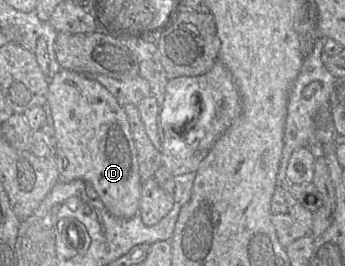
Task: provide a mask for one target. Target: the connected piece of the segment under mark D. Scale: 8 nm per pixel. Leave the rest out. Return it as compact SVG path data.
M62 69L49 79L47 103L56 138L53 154L58 167L58 181L69 183L81 179L90 182L110 214L116 218L129 219L138 214L142 190L138 154L126 113L117 99L98 81L82 73Z

